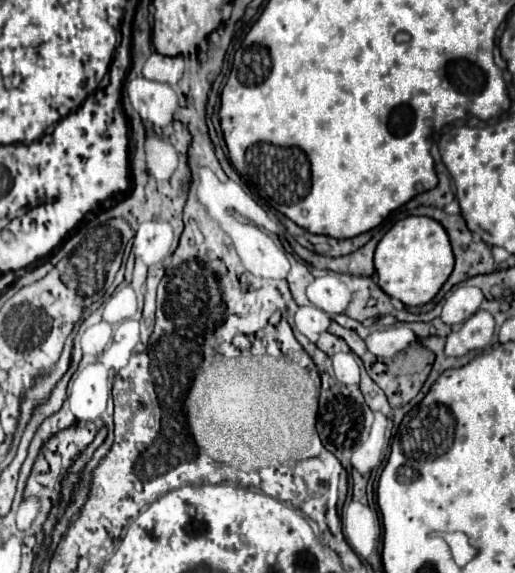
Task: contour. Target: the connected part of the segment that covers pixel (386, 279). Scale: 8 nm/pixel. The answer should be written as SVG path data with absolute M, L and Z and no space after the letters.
M410 215L396 221L378 241L374 251L374 269L378 285L390 297L400 299L408 307L426 305L440 291L454 269L454 253L444 227L424 215Z

